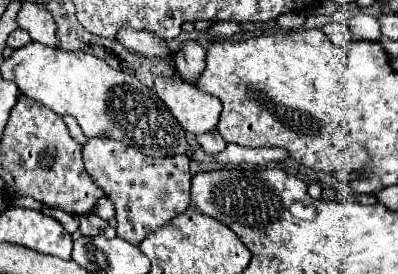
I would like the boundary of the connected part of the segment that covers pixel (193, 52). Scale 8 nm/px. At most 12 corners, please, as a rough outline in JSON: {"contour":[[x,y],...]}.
{"contour":[[196,41],[176,53],[184,81],[198,81],[206,69],[206,49]]}

